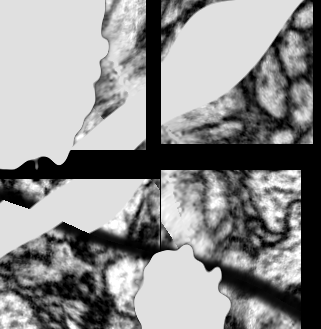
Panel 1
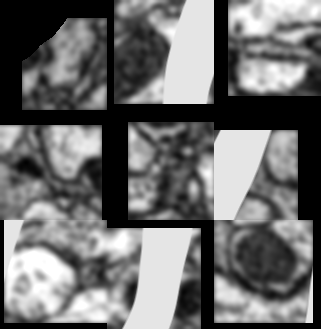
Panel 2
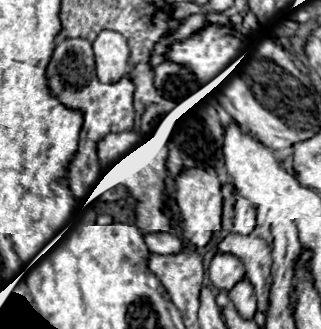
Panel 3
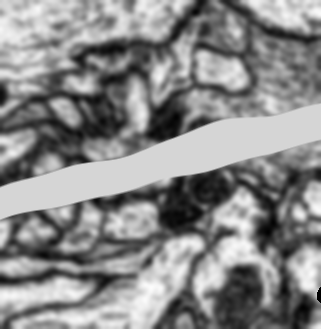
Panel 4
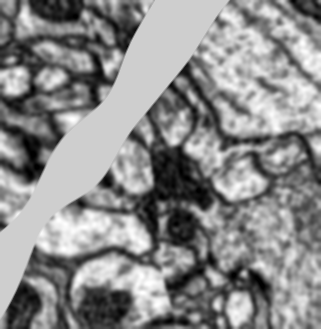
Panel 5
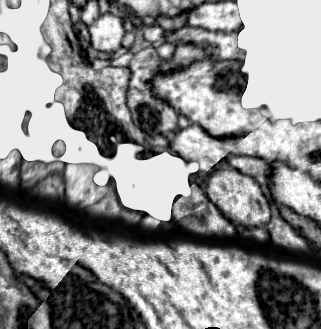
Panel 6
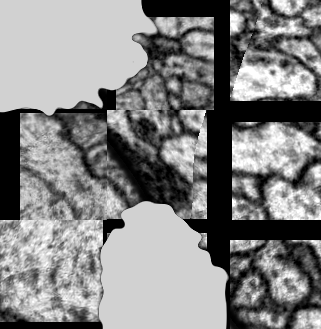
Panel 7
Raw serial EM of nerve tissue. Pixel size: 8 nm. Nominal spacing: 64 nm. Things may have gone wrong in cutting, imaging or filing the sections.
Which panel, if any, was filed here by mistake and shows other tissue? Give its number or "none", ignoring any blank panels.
none

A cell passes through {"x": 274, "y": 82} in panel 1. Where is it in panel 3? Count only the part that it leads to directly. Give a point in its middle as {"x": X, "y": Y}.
{"x": 225, "y": 272}

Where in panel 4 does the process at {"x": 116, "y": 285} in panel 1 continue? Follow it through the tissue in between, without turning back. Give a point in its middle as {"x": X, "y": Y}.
{"x": 226, "y": 73}

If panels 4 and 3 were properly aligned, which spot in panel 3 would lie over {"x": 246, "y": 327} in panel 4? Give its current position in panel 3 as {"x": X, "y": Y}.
{"x": 314, "y": 90}

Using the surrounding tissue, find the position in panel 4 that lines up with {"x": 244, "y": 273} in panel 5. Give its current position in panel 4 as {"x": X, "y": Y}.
{"x": 300, "y": 179}

